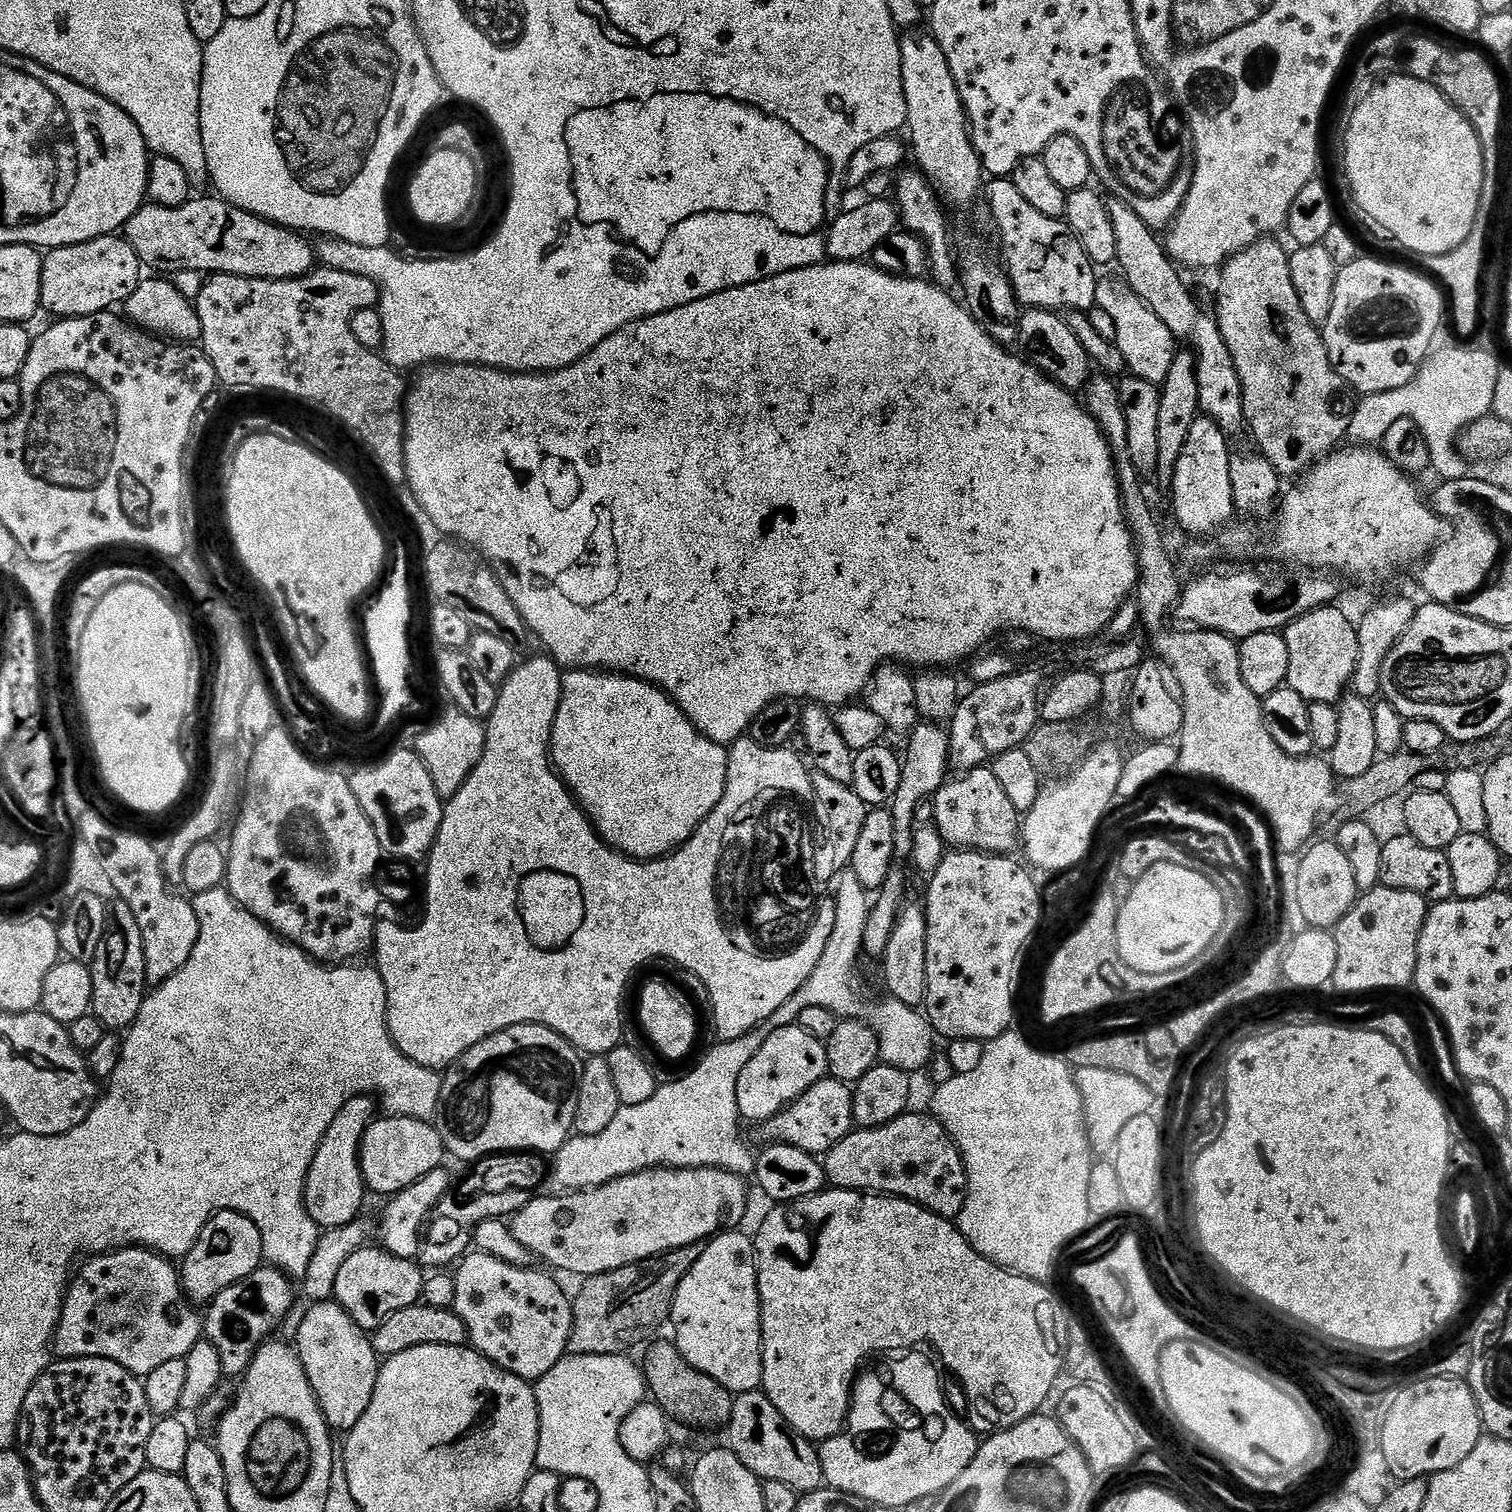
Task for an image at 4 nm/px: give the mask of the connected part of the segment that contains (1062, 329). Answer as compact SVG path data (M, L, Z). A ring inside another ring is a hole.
M1046 308L1027 309L1020 318L1019 343L1024 344L1023 351L1027 359L1054 383L1061 384L1069 390L1087 389L1088 381L1094 375L1094 365L1086 354L1082 342L1078 342L1078 334L1070 330L1067 319L1063 315Z

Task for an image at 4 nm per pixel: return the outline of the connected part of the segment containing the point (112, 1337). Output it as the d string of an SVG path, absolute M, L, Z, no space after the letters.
M117 1248L114 1252L92 1254L79 1265L64 1294L64 1309L56 1327L54 1352L60 1358L106 1358L128 1372L145 1378L158 1366L184 1359L204 1336L204 1322L193 1301L184 1294L182 1276L171 1259L147 1248Z

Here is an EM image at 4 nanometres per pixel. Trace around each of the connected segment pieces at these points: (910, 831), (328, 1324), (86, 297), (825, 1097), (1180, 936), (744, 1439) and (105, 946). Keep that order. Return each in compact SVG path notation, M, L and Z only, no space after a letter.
M921 722L912 729L908 740L908 753L903 753L900 769L902 782L898 782L898 794L894 794L890 811L894 818L894 846L897 853L911 853L917 823L915 810L925 801L931 801L940 787L949 779L951 738L943 723Z
M335 1299L324 1300L320 1303L313 1303L312 1309L305 1314L300 1320L300 1329L296 1332L296 1340L294 1339L294 1347L296 1353L300 1356L302 1366L306 1370L306 1378L310 1378L310 1386L314 1390L314 1394L320 1403L322 1414L326 1418L329 1428L333 1433L346 1434L354 1426L358 1426L358 1422L362 1419L362 1414L366 1414L366 1410L370 1410L370 1398L374 1398L374 1386L378 1382L378 1374L380 1373L380 1365L382 1363L381 1357L376 1355L374 1346L372 1345L372 1337L365 1329L358 1326L358 1322L354 1322L354 1318L350 1318L350 1314L346 1314L346 1310L340 1304L337 1304Z
M116 234L94 238L90 242L74 246L53 248L43 257L43 262L40 303L45 313L53 312L53 317L56 318L93 316L99 312L115 309L123 305L124 301L130 298L130 294L134 294L134 290L138 290L142 279L142 265L138 254L128 245L127 239Z
M825 1078L810 1086L806 1094L802 1094L794 1103L788 1105L783 1112L774 1118L763 1121L765 1141L774 1144L798 1146L798 1150L806 1150L811 1156L820 1158L833 1148L842 1138L853 1131L854 1102L853 1089L841 1080Z
M1158 864L1154 865L1152 869L1148 870L1144 877L1135 881L1131 885L1132 893L1129 894L1125 900L1120 904L1120 917L1116 920L1116 937L1118 938L1118 950L1131 968L1138 970L1142 974L1162 974L1163 972L1173 972L1179 968L1185 967L1187 964L1194 962L1196 958L1203 955L1207 948L1214 942L1215 936L1222 930L1224 920L1224 910L1222 896L1219 893L1213 882L1202 874L1198 874L1194 870L1186 870L1186 866L1174 866L1173 864Z
M762 1390L742 1392L735 1397L726 1432L727 1447L761 1481L782 1482L801 1494L817 1492L825 1487L817 1445L795 1432Z
M118 898L108 904L108 921L102 938L102 946L98 946L98 954L90 965L92 969L92 1010L91 1015L97 1016L108 1030L127 1030L138 1018L144 1005L144 997L150 985L146 974L146 958L142 946L142 930L138 930L138 922L134 922L134 910L126 902Z

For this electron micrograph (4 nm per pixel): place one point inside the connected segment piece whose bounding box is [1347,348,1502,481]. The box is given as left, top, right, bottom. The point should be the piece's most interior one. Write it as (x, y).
(1454, 388)

